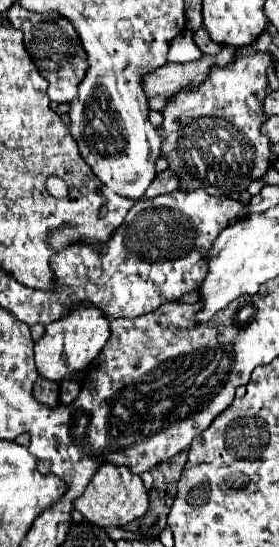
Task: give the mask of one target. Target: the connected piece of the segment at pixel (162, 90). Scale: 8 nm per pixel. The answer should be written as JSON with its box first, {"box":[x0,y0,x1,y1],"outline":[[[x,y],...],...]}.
{"box":[142,49,234,111],"outline":[[[224,49],[218,55],[208,55],[198,61],[190,63],[164,63],[158,67],[158,71],[150,71],[146,79],[142,79],[142,85],[146,87],[146,97],[150,103],[150,109],[162,111],[166,105],[166,99],[174,93],[178,93],[182,87],[190,87],[190,83],[200,85],[206,77],[206,71],[210,65],[226,65],[234,57],[234,49]]]}

